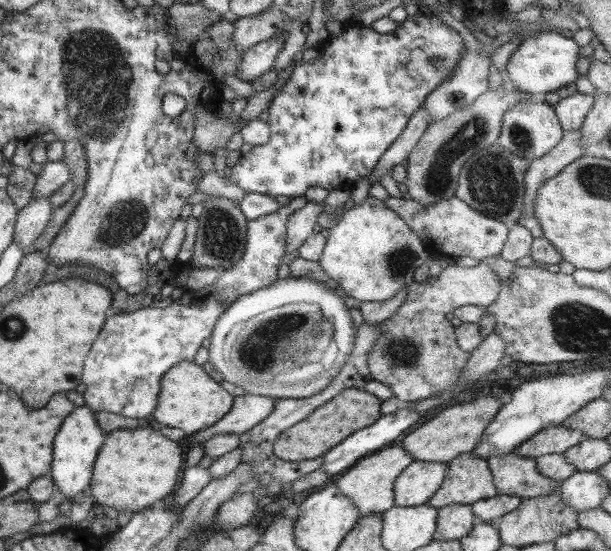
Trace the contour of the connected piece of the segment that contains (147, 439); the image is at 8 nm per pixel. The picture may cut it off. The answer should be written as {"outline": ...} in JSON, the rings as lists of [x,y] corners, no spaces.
{"outline":[[[133,429],[133,431],[115,430],[105,436],[103,447],[99,449],[93,464],[92,475],[90,477],[88,488],[93,501],[102,506],[112,508],[113,511],[120,512],[127,509],[132,512],[138,512],[142,509],[151,507],[151,504],[167,497],[175,483],[177,477],[181,476],[181,449],[177,447],[175,441],[169,441],[161,437],[153,429]]]}

